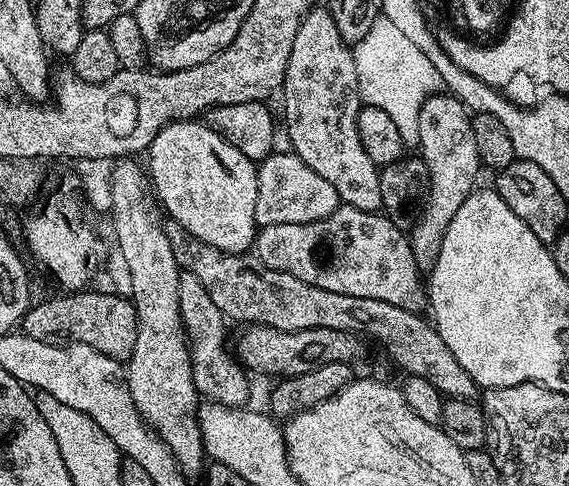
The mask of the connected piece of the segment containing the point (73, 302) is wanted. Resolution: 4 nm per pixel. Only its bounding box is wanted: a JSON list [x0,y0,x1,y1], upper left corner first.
[21,291,137,362]

